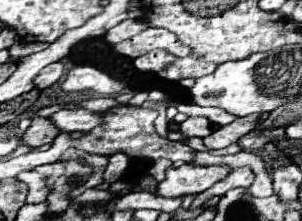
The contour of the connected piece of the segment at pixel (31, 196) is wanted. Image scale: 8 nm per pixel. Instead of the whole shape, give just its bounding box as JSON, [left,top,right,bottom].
[17,171,47,203]

